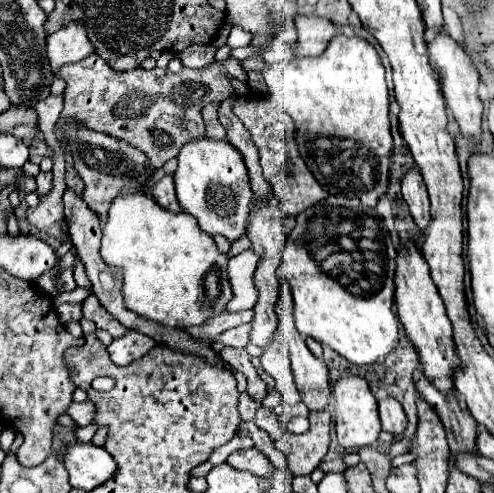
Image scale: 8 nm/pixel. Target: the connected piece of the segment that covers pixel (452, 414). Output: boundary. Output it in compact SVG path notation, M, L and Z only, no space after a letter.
M422 368L414 372L414 384L418 394L434 406L434 410L440 414L442 424L446 428L448 446L454 454L478 454L476 448L476 420L460 408L458 400L454 396L446 398L442 396L424 376Z

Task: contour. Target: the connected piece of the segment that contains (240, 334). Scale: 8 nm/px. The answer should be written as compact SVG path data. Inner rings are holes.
M242 324L242 326L236 326L236 328L230 328L226 330L218 340L224 342L226 346L234 346L234 348L244 348L248 344L248 338L250 338L250 328L252 324Z

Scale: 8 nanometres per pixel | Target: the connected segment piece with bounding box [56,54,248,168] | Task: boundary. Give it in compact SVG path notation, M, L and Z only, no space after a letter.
M94 54L82 62L66 64L56 72L56 78L66 82L64 108L56 124L64 126L68 122L76 122L88 130L118 136L120 140L126 140L146 152L154 168L160 168L178 156L182 144L204 136L200 110L212 100L226 100L234 92L230 80L226 78L228 74L242 82L248 80L242 62L234 58L224 64L214 62L210 68L200 70L182 68L174 74L168 68L114 72L98 54Z

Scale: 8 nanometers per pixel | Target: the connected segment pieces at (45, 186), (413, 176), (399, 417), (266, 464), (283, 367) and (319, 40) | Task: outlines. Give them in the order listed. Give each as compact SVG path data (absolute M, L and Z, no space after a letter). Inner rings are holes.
M40 172L36 176L36 192L38 192L38 198L44 198L50 190L52 190L52 172Z
M412 166L402 178L402 198L410 208L410 214L420 230L424 230L430 222L430 202L422 172L418 166Z
M384 398L378 402L380 404L380 420L382 420L382 430L400 436L406 430L406 414L402 412L402 406L394 398Z
M258 448L238 450L238 452L230 454L226 462L230 466L234 466L236 470L246 470L246 472L252 472L256 476L268 476L274 470L272 462Z
M270 344L266 348L266 352L262 354L262 368L274 376L278 390L282 392L282 404L284 406L294 406L300 402L300 394L298 394L294 378L292 378L290 360L278 348L278 344Z
M296 16L298 30L298 56L320 56L326 50L326 44L338 34L336 26L320 16Z

